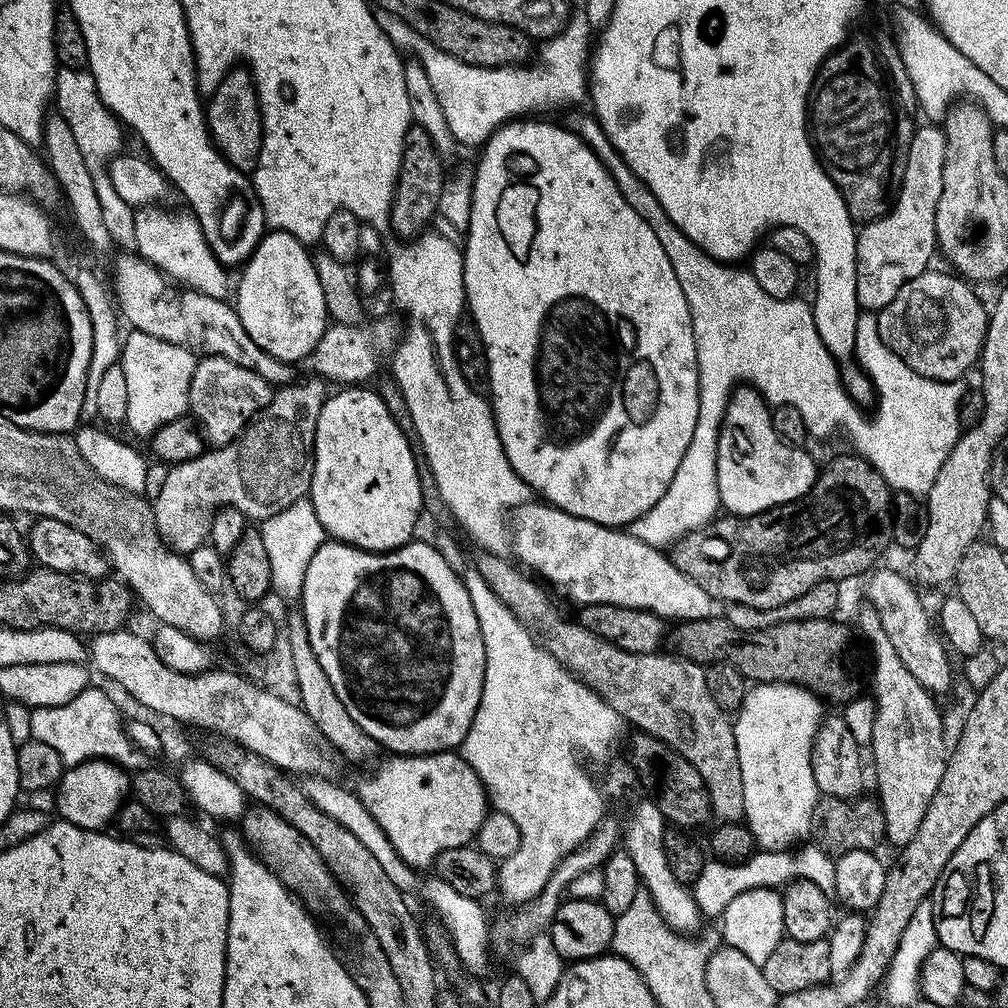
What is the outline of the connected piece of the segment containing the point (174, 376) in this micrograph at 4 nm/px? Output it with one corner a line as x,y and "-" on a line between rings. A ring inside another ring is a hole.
129,331
123,337
120,358
118,363
126,373
126,391
129,392
128,405
126,405
126,427
136,436
151,438
156,431
189,411
188,391
190,382
194,378
197,355
182,346
174,346
174,342
162,342
162,338
154,338
154,334

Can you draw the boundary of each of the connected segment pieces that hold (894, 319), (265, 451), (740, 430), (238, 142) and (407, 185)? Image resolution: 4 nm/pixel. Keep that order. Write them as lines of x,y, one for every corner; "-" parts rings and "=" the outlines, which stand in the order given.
929,270
918,274
918,278
910,278
904,283
902,290
898,290
894,298
890,298
888,305
874,316
874,331
884,347
890,349
902,362
906,362
910,370
931,380
945,382
967,377
967,372
977,367
980,351
984,348
989,313
986,304
984,308
983,302
976,297
976,292
972,289
975,287
959,275
948,272
=
311,378
306,384
299,384
299,382
293,382
277,387
272,393
272,400
269,404
259,412
244,429
240,435
235,436
229,444
221,444
219,446
209,447
198,458
193,460
183,460
181,464
173,464
167,470
168,473
164,476
164,482
160,486
160,490
156,494
156,500
151,501
152,509
154,510
154,518
156,519
156,532
159,534
161,540
166,545
175,545
175,540
184,540
183,551
190,553
195,550
196,547
203,545
208,540
208,531
212,525
212,514
216,509
223,506
228,508
236,508
243,516
252,522
263,522
269,520
274,514
278,514
282,510
286,510
286,506
294,506
294,502
305,499
311,493
312,490
312,471
314,470
313,456
316,455
316,427
318,426
318,414
322,414
322,406
326,399
325,381
319,378
=
733,391
728,399
728,408
724,411
724,421
720,423
718,454
716,455
716,477
720,491
720,503
731,515
749,516
776,508
779,504
788,504
791,500
801,500
812,488
818,475
818,464
803,451
803,447
787,444
772,429
772,413
763,396
753,391
=
237,66
227,72
222,82
210,93
209,100
212,101
206,104
208,135
220,155
242,173
255,172
264,141
264,123
260,117
260,99
251,71
=
419,122
409,124
396,179
396,192
392,196
391,231
396,231
400,236
419,237
427,229
424,227
431,222
432,216
434,220
437,215
445,179
444,164
440,161
440,152
431,134

